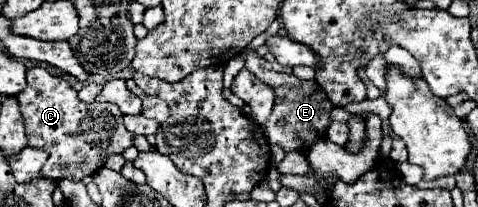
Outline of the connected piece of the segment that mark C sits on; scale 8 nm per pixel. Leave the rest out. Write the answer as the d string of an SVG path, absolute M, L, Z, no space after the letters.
M43 67L27 71L27 87L17 95L17 99L25 119L29 145L39 147L49 155L41 169L41 175L49 179L79 181L103 167L109 155L123 153L133 145L133 133L125 129L119 107L101 101L83 103L65 79L51 75Z

